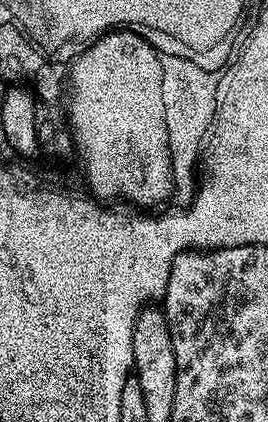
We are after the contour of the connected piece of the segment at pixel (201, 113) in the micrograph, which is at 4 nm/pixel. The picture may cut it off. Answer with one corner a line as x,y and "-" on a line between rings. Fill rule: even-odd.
172,53
163,61
163,69
165,69
163,101
171,133
175,181
177,181
177,189
173,193
173,205
182,209
195,197
197,180
191,176
192,156
201,155
201,148
215,122
215,98
219,80
216,73
211,72
214,70
208,69
202,63
194,63
183,53

